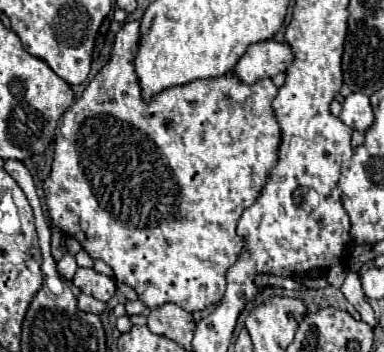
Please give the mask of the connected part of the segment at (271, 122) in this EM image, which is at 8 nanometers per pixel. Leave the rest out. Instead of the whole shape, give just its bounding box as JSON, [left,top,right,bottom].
[43,22,281,312]

